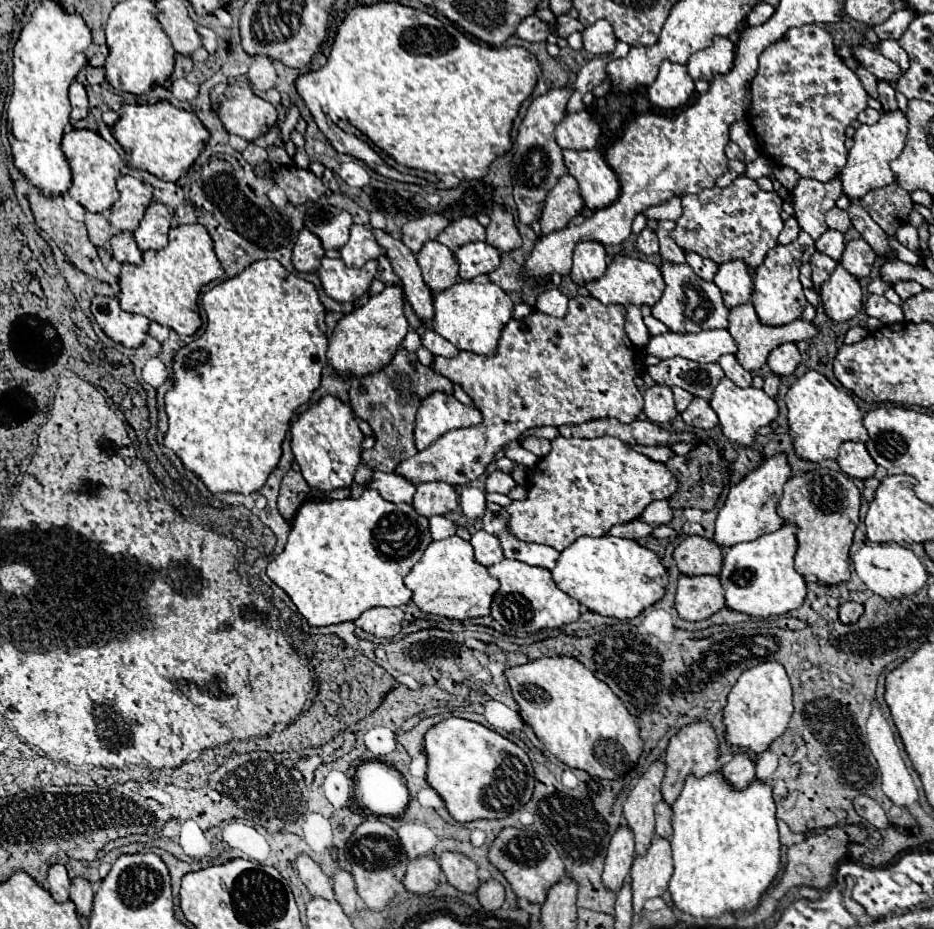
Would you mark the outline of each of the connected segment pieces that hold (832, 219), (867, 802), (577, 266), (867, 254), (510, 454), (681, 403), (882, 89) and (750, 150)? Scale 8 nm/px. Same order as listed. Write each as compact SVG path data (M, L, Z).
M831 208L827 212L827 226L829 228L835 228L835 230L841 230L841 232L847 232L847 228L851 226L851 220L849 220L849 214L841 208Z
M857 796L857 798L853 800L853 806L855 806L855 812L857 812L863 820L867 820L871 826L875 826L875 828L879 828L879 830L883 830L883 828L889 826L889 820L887 820L885 810L883 810L881 804L875 802L873 798L869 798L869 796Z
M595 240L579 242L573 250L573 270L571 278L575 284L581 284L585 280L595 280L605 274L607 262L605 262L605 246Z
M857 238L857 240L849 240L847 246L845 246L845 252L843 252L843 258L839 262L843 262L843 266L855 276L855 278L867 278L871 274L871 268L877 260L877 252L863 240L863 238Z
M515 442L515 444L511 444L511 446L507 446L505 456L507 456L507 458L511 458L511 460L517 460L519 464L527 466L529 470L533 470L533 468L535 468L535 464L537 464L537 460L539 460L535 454L527 452L525 448L519 448L519 446L517 446L517 442Z
M673 386L673 396L675 396L675 407L678 413L685 411L693 398L689 392L685 392L683 388L677 388L677 386Z
M879 80L877 82L877 90L879 90L879 100L883 104L883 110L895 110L897 102L895 102L895 88L889 82Z
M739 120L731 126L731 140L745 152L745 164L751 164L759 156L759 144L747 120Z

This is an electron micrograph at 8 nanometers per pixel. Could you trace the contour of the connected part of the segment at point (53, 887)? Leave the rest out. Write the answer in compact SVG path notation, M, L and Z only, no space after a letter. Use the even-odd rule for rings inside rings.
M53 864L47 876L47 890L51 892L51 896L57 902L69 900L69 886L71 886L71 880L67 876L67 868L63 864Z

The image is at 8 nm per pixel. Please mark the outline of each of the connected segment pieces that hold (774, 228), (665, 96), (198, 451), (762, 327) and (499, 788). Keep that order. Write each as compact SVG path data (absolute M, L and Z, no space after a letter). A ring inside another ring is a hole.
M739 176L723 190L713 186L699 194L683 196L683 216L677 220L677 228L671 236L685 252L697 252L717 264L739 258L749 268L757 268L765 254L777 246L777 238L783 230L783 220L779 216L781 204L783 200L775 190L765 192L755 180Z
M665 60L657 80L649 86L649 100L659 108L679 108L689 102L695 86L685 64Z
M257 260L251 266L247 266L241 274L213 286L211 290L207 290L201 298L201 304L207 312L209 324L203 336L199 336L197 340L185 344L177 356L175 356L175 364L173 364L173 374L175 374L175 386L165 394L165 410L167 410L167 418L169 418L169 430L165 434L165 446L169 446L171 450L175 450L175 454L183 460L185 468L193 470L211 492L241 492L241 494L253 494L257 490L261 490L261 486L265 484L265 480L269 478L269 474L277 468L279 458L281 458L281 444L285 440L285 434L289 430L289 422L293 418L293 414L297 412L297 408L301 404L305 404L311 394L317 390L319 382L321 382L321 372L323 366L327 364L327 346L329 340L325 336L327 332L327 324L325 324L325 306L319 300L317 288L315 284L311 284L305 278L299 278L297 274L289 274L277 260Z
M749 302L749 304L741 304L739 308L733 308L731 314L729 314L729 334L735 338L737 346L739 346L739 352L735 354L737 360L743 364L745 370L753 372L753 370L759 370L765 362L767 362L767 356L773 348L777 348L779 344L785 344L785 342L801 342L801 340L811 340L813 336L819 334L819 326L811 320L805 320L805 318L799 318L791 324L785 324L785 326L767 326L759 320L757 312L755 312L755 306Z
M455 716L445 718L425 732L423 746L427 754L427 782L443 798L445 808L457 822L471 822L479 818L505 818L525 806L533 794L533 766L527 752L479 722L469 722Z

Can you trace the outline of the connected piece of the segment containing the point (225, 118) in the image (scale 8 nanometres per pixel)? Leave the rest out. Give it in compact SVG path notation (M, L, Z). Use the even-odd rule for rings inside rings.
M247 80L227 84L225 102L217 114L229 134L237 134L249 142L277 124L275 108L259 98Z

